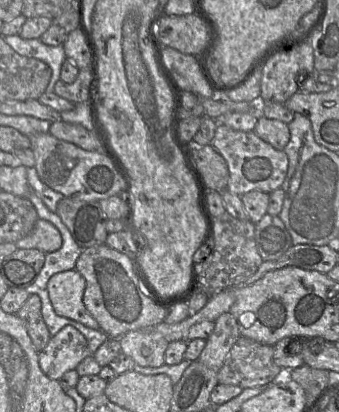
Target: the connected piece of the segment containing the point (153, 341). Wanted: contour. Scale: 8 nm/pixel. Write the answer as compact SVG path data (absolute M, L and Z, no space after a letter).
M148 329L133 330L119 338L121 353L142 367L160 367L165 364L165 351L169 342Z

